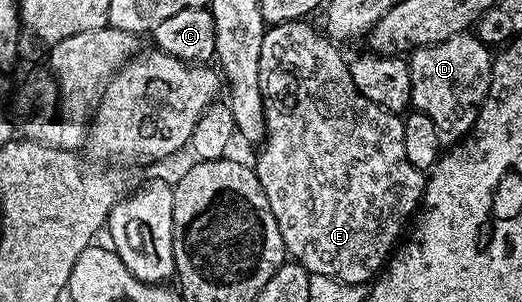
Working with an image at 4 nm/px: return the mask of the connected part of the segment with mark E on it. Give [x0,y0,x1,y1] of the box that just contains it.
[253,20,427,286]

